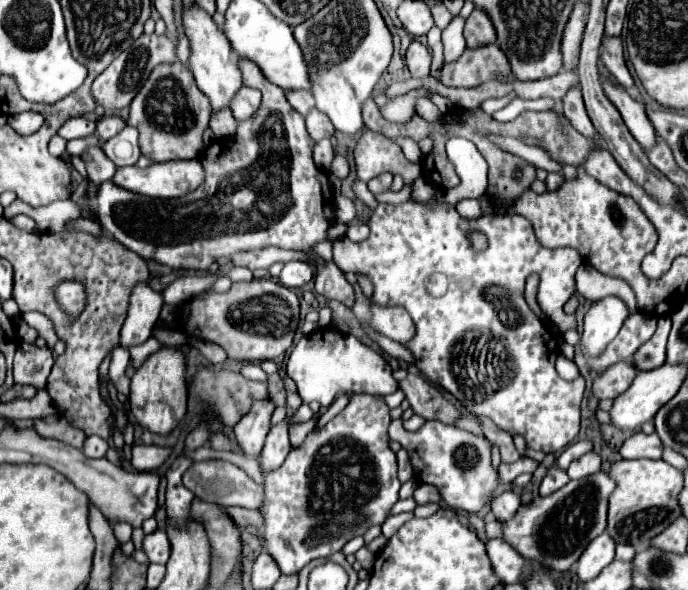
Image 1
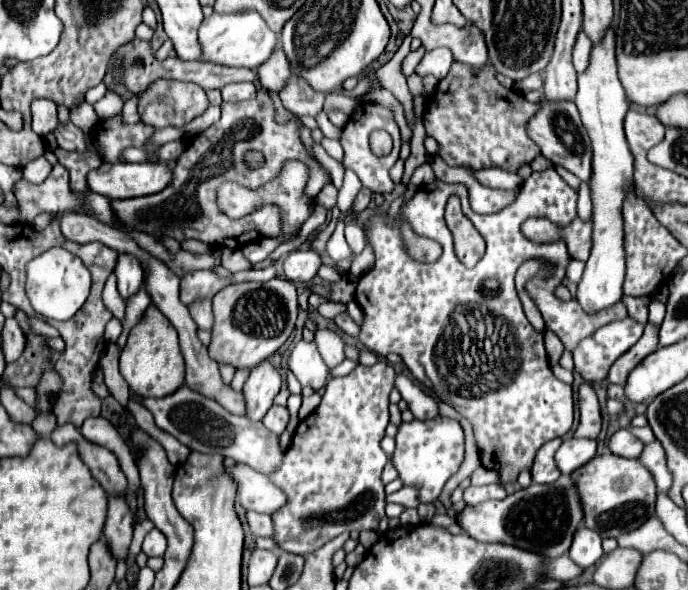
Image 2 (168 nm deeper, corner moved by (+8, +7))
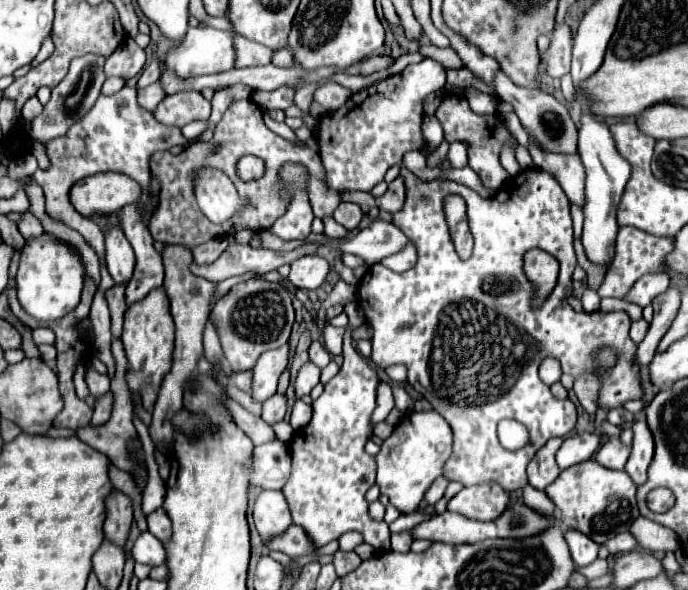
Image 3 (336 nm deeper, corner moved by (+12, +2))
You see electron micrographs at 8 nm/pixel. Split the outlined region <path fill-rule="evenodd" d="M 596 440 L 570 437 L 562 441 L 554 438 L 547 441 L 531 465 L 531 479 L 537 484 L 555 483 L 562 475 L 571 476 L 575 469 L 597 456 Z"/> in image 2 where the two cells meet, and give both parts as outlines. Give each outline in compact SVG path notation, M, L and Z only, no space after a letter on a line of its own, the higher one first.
M570 437L562 442L555 454L555 462L562 475L571 476L575 469L597 456L596 440Z
M554 438L547 441L535 457L531 465L531 479L537 484L555 483L561 476L562 472L556 466L555 454L562 444L561 438Z

